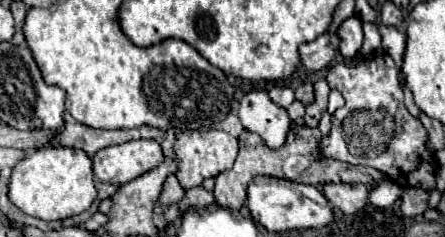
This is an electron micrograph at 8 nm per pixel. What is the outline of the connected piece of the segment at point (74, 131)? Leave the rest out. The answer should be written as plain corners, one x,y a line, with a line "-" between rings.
67,124
65,128
59,130
59,136
53,144
81,148
89,156
93,156
97,150
101,150
105,146
133,140
133,136
127,136
127,134
131,134
129,130
121,130
121,134
125,134
125,136
119,136
119,130
95,130
85,124

